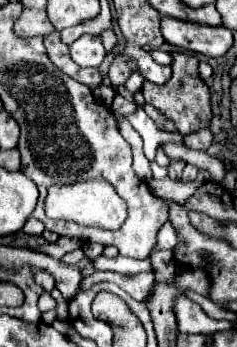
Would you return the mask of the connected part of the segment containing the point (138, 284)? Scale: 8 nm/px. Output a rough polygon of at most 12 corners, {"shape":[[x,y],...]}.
{"shape":[[95,272],[79,288],[113,282],[135,300],[145,300],[155,284],[153,274],[125,276]]}

